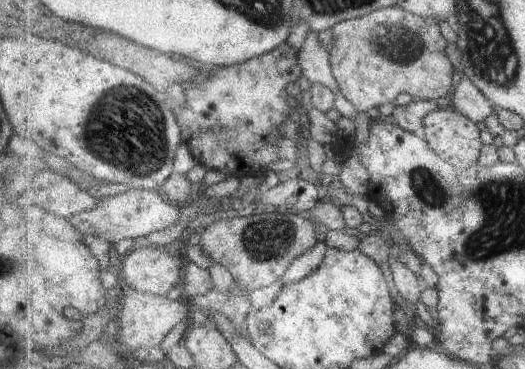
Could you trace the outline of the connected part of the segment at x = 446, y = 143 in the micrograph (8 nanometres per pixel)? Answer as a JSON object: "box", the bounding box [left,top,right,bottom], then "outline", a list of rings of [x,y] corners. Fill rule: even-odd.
{"box":[424,108,483,169],"outline":[[[455,108],[439,109],[424,119],[425,139],[450,164],[470,169],[479,162],[483,147],[480,128]]]}

